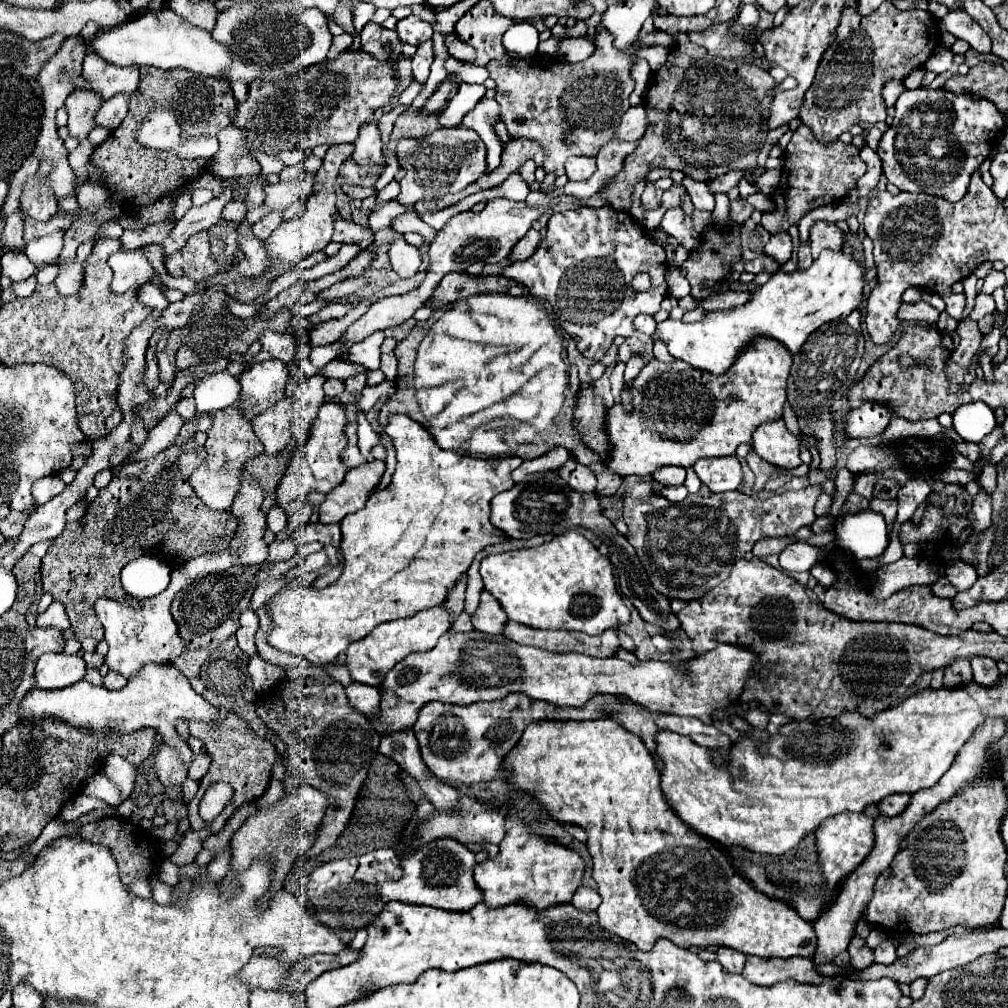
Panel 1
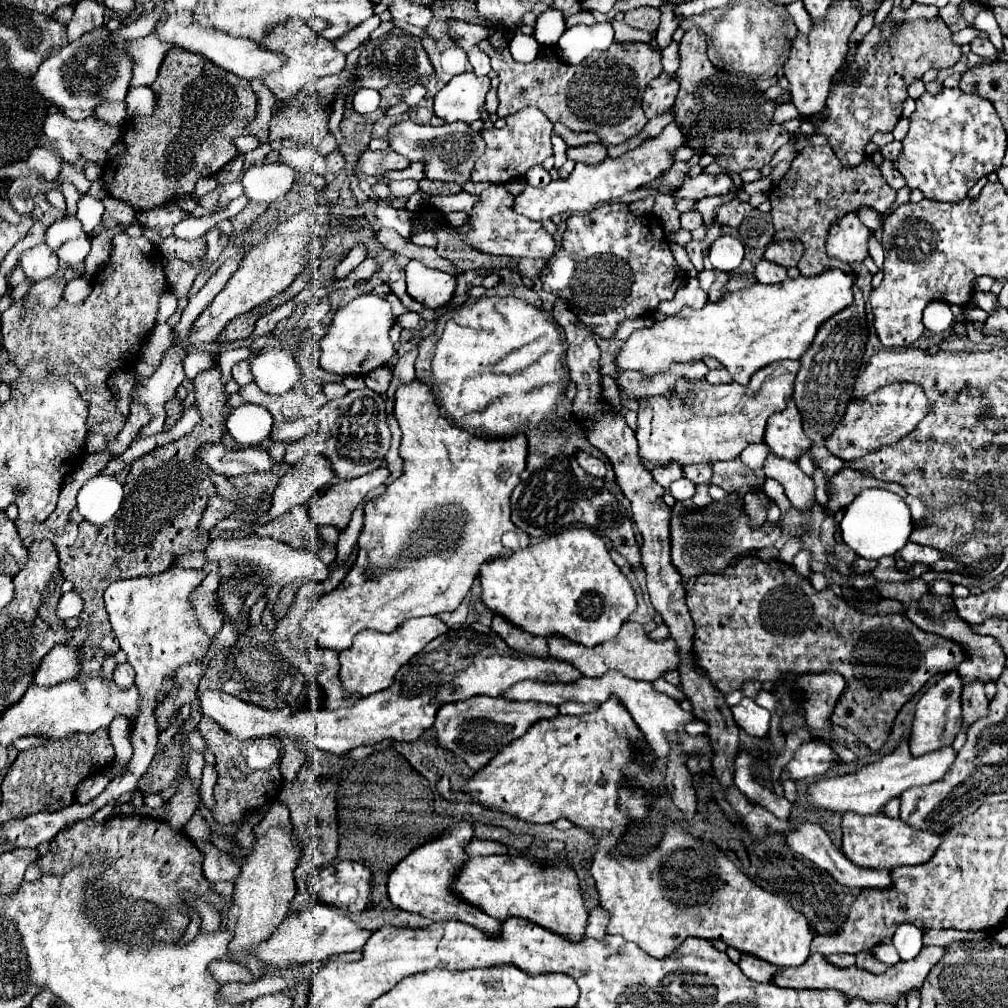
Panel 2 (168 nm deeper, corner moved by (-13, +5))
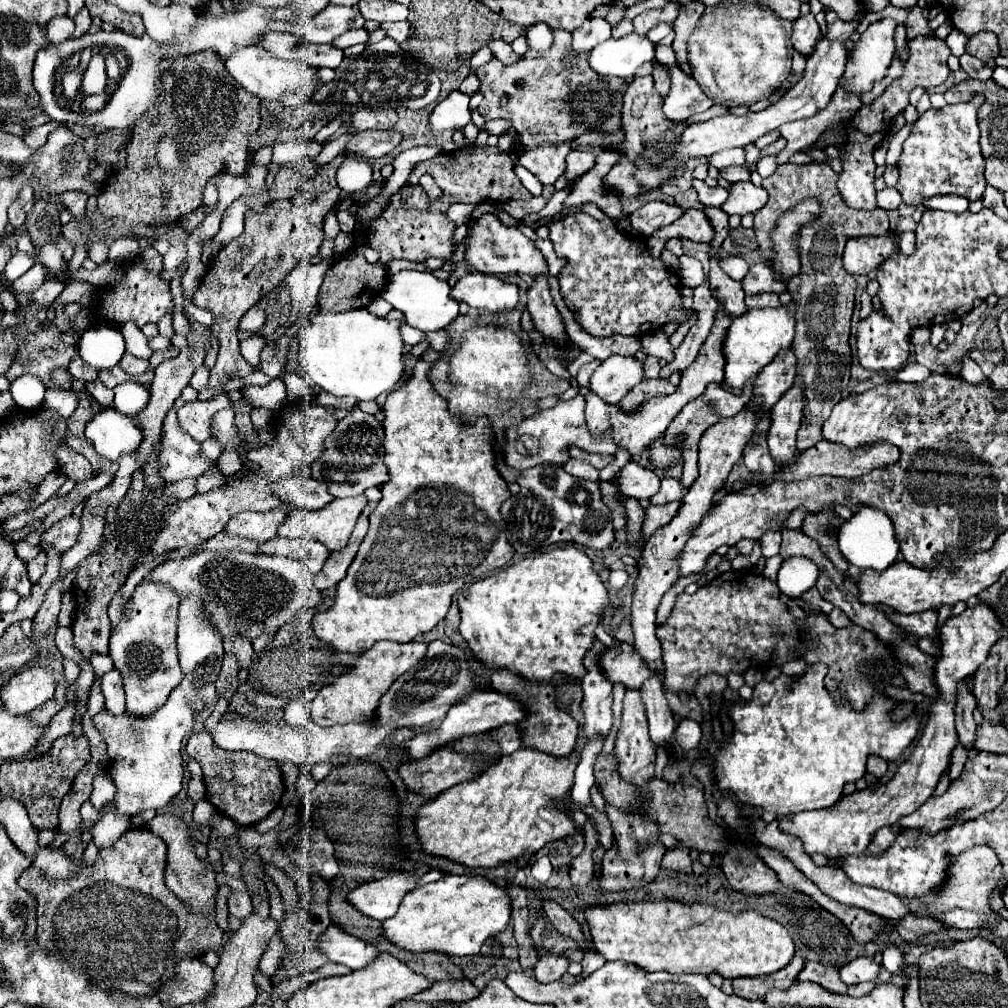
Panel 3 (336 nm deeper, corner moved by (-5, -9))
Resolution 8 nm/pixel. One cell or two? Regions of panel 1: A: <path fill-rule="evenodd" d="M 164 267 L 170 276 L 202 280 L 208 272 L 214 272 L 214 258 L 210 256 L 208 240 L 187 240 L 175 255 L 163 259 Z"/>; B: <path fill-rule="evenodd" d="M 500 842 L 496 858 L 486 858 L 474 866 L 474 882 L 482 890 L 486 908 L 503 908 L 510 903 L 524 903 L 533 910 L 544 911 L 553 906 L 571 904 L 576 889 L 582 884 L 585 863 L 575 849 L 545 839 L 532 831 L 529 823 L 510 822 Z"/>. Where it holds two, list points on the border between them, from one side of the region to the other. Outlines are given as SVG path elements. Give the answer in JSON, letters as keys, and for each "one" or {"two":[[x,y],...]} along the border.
{"A":"one","B":"one"}

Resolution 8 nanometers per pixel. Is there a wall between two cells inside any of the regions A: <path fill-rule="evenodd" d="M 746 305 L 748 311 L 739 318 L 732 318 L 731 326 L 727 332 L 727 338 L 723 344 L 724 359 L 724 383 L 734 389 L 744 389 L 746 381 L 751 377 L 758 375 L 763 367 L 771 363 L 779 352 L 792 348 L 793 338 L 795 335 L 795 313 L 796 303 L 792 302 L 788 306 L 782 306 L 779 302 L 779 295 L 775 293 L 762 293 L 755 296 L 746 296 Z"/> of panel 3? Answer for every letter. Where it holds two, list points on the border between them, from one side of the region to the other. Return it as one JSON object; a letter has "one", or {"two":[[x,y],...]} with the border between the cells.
{"A":{"two":[[781,306],[764,307],[748,309]]}}

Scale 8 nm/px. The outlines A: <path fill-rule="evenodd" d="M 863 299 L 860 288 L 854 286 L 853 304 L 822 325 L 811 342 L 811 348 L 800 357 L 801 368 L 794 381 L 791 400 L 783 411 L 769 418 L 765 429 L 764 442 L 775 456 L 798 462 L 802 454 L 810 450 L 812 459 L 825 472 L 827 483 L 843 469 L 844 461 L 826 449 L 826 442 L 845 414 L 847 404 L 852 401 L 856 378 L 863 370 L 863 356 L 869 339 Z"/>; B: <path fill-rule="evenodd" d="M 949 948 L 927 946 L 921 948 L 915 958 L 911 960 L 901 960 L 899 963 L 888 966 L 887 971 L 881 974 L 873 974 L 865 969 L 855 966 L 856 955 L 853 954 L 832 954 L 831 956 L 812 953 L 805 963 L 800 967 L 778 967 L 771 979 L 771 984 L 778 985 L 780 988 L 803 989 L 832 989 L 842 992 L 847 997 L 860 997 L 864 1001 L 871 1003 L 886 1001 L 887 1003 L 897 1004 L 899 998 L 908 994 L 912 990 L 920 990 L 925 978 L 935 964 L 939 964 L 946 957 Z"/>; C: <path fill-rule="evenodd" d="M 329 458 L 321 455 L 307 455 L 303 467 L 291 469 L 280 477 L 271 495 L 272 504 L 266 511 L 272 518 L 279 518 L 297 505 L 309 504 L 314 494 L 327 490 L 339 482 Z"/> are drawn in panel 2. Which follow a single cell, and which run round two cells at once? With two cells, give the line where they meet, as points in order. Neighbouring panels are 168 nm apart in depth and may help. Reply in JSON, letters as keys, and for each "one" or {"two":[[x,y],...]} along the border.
{"A":{"two":[[791,398],[800,415],[801,428],[811,441],[810,450]]},"B":{"two":[[824,956],[828,962],[837,966],[854,966]]},"C":"one"}

